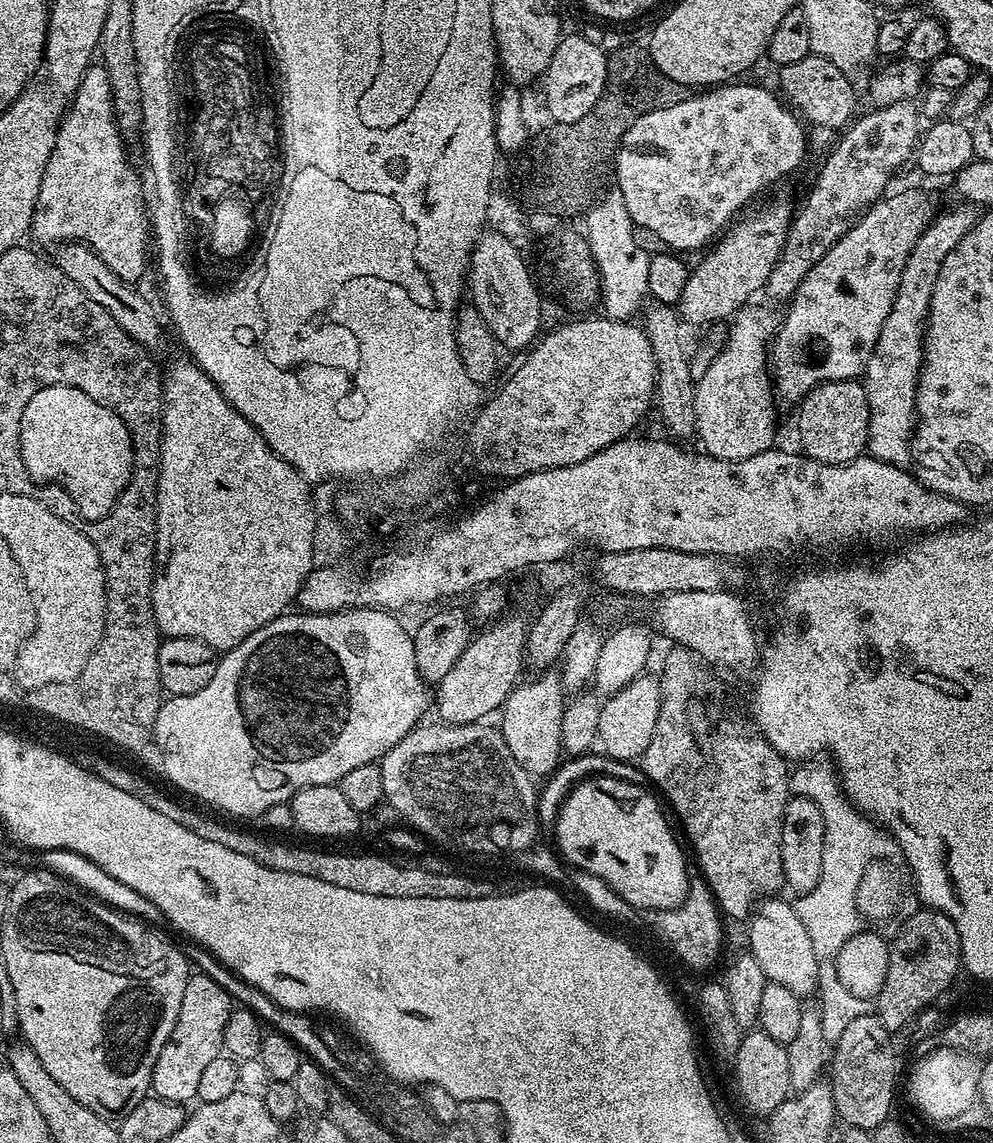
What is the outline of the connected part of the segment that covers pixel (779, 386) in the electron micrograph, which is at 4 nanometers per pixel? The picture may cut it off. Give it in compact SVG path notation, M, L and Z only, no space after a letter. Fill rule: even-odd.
M908 188L905 192L877 199L849 227L848 233L834 242L830 250L826 250L824 257L812 267L810 274L806 274L792 295L787 305L788 313L770 340L774 392L781 401L799 402L810 389L817 388L820 384L831 380L854 380L863 373L878 342L878 334L882 334L882 322L886 322L886 314L890 314L894 306L894 294L898 290L906 258L910 258L910 250L914 250L918 238L922 238L933 219L931 198L916 188Z

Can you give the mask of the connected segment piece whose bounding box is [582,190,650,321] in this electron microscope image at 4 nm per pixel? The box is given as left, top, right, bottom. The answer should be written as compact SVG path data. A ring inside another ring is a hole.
M612 190L604 206L600 206L594 214L584 216L583 223L582 232L600 275L601 309L609 319L629 321L632 315L639 313L647 299L650 259L644 258L638 245L634 244L630 220L622 208L618 190Z

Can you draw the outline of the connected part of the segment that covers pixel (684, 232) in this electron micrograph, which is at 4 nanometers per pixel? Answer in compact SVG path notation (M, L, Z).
M729 82L723 86L713 87L711 90L701 91L704 92L701 96L696 96L696 94L689 95L687 100L678 102L674 106L650 110L642 118L638 118L634 122L634 126L630 126L630 130L626 130L625 136L627 140L624 143L624 150L620 151L614 158L619 163L619 167L615 170L616 182L618 186L622 186L624 196L627 196L628 206L632 210L632 215L636 216L641 224L646 224L649 228L656 229L656 232L659 232L656 240L666 245L669 249L679 250L684 253L690 251L691 248L702 247L708 240L708 232L700 225L700 220L731 221L741 209L751 205L756 200L754 199L755 196L763 188L768 188L771 184L778 183L783 176L790 175L804 160L805 125L797 119L793 109L785 106L781 97L775 91L772 91L773 93L767 92L766 89L759 88L756 84L740 83L744 82Z

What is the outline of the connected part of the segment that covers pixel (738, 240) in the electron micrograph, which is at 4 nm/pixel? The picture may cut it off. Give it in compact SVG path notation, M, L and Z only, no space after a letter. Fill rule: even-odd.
M774 200L766 204L753 205L745 209L728 227L724 236L716 246L689 271L686 287L682 290L682 296L676 305L680 318L690 324L714 324L720 320L733 317L736 312L745 307L754 293L767 285L769 274L773 272L773 266L780 260L781 248L785 244L786 234L792 224L794 215L793 205L788 205L780 200Z

